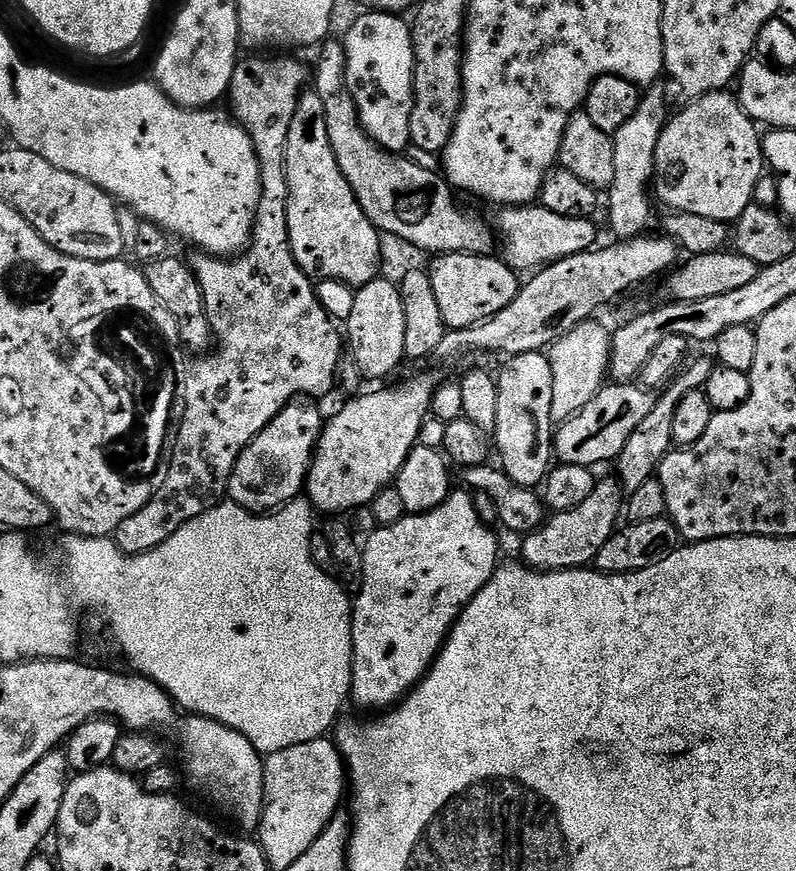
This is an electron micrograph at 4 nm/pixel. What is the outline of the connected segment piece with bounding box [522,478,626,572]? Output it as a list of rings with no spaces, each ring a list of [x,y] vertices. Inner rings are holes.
[[[597,479],[594,494],[590,494],[586,502],[574,506],[574,510],[549,515],[535,532],[527,533],[523,537],[523,563],[538,572],[561,572],[591,565],[598,550],[606,546],[606,542],[621,523],[625,504],[626,493],[621,488],[619,480]]]

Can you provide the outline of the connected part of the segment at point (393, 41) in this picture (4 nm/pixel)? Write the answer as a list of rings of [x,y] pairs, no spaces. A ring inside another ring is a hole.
[[[368,10],[363,13],[342,36],[346,52],[344,70],[348,90],[356,103],[357,116],[365,134],[375,144],[380,144],[388,152],[403,153],[410,144],[410,114],[412,113],[412,67],[414,66],[414,46],[412,29],[403,15],[391,12]]]

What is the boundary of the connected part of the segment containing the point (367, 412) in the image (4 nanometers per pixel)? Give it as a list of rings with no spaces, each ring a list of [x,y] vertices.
[[[416,376],[397,388],[384,388],[381,392],[365,391],[349,399],[352,401],[329,424],[327,421],[323,425],[306,481],[306,499],[317,513],[344,514],[340,512],[352,512],[355,508],[367,509],[372,499],[395,481],[402,470],[402,462],[406,462],[412,449],[417,447],[420,427],[424,419],[429,419],[432,395],[436,393],[437,387],[438,380],[434,377]]]

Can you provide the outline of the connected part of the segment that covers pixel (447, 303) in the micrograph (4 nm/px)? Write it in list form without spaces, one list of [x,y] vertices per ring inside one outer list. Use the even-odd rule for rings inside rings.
[[[449,252],[446,256],[436,256],[433,261],[427,273],[434,284],[434,295],[438,298],[442,318],[450,330],[484,323],[498,314],[498,310],[506,310],[506,306],[510,306],[520,292],[521,277],[499,255],[475,256]]]

